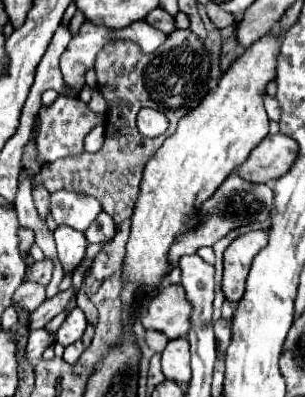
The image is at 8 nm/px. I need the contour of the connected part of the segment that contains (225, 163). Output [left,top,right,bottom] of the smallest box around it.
[124,34,282,294]

